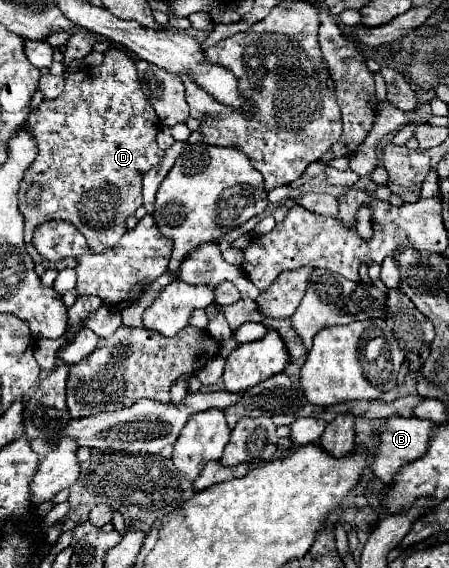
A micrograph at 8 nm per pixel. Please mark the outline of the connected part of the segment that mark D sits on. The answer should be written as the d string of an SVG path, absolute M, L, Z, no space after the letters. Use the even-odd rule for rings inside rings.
M112 47L104 53L102 65L84 65L74 71L66 79L64 91L56 99L44 101L36 111L28 115L26 127L38 145L38 157L26 169L18 192L19 210L26 221L26 249L30 247L34 227L44 223L44 219L64 219L74 223L84 233L94 253L102 253L114 247L126 233L126 217L134 215L134 211L142 205L142 173L150 171L164 157L164 151L156 143L160 119L140 89L138 73L130 57L122 49ZM30 183L42 183L42 197L34 207L28 207L24 201L24 191Z

